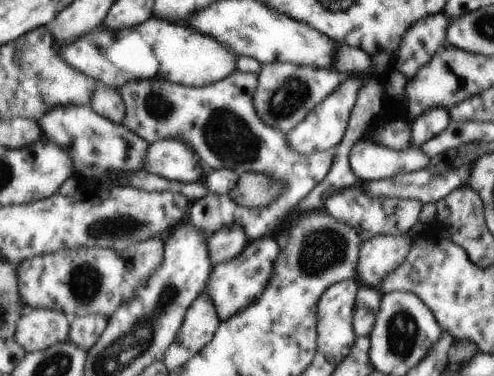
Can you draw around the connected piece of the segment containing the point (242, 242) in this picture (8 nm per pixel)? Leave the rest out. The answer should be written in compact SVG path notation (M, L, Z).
M236 223L221 228L216 234L208 238L210 258L213 266L221 265L240 256L249 245L250 240Z

